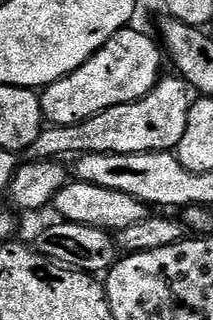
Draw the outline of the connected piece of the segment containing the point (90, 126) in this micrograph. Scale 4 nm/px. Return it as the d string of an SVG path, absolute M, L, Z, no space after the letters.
M166 77L159 80L157 87L151 90L140 102L124 106L113 106L112 109L106 109L103 113L98 113L96 117L76 121L72 126L45 128L38 139L22 153L23 162L49 162L62 157L58 155L68 155L70 153L76 153L75 155L127 155L128 153L175 150L183 139L192 95L189 84L184 79L180 77L173 78Z

